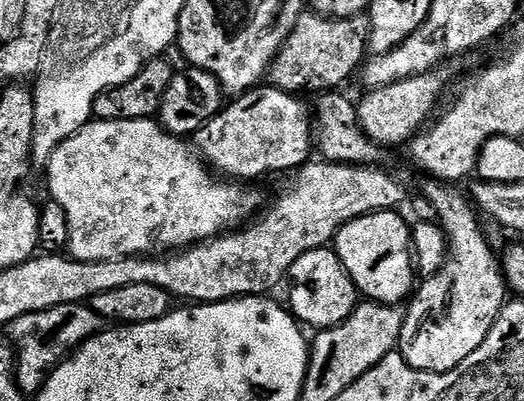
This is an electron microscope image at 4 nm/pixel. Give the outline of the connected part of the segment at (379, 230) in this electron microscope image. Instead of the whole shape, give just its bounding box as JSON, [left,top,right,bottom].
[333,211,416,306]

